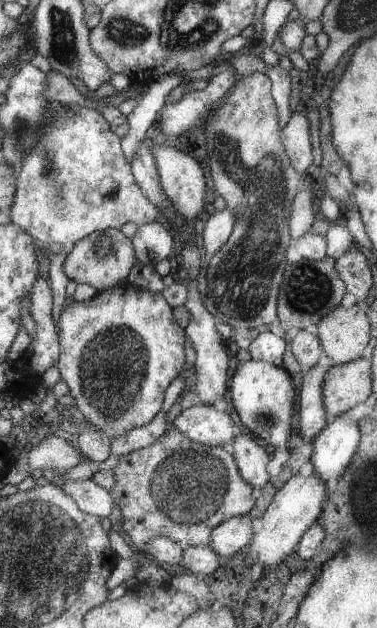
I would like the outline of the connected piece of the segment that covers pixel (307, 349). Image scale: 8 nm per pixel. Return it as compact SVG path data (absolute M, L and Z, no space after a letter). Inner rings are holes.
M301 329L292 339L292 350L303 373L327 360L321 339L315 329Z

